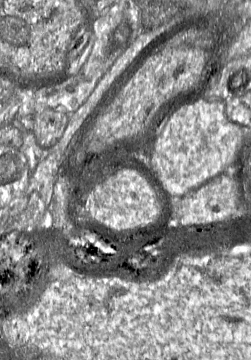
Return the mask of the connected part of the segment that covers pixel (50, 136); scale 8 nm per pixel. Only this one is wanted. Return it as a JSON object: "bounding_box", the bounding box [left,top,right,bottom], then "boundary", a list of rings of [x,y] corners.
{"bounding_box":[33,109,69,149],"boundary":[[[45,109],[34,115],[33,133],[43,149],[49,149],[62,137],[69,121],[69,114]]]}

